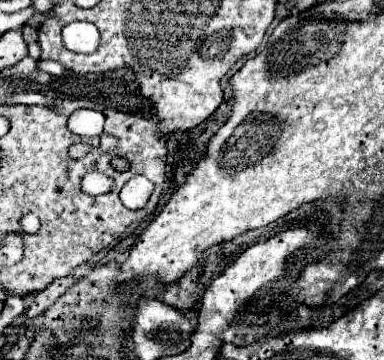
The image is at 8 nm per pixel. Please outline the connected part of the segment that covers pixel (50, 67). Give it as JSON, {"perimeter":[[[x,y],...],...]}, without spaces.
{"perimeter":[[[40,59],[40,61],[38,61],[38,67],[40,67],[40,71],[44,71],[44,73],[48,73],[48,75],[54,75],[54,77],[66,75],[66,69],[64,69],[60,63],[56,63],[56,61]]]}

